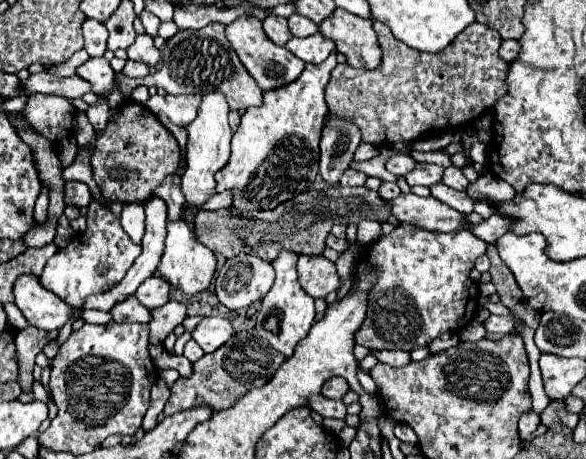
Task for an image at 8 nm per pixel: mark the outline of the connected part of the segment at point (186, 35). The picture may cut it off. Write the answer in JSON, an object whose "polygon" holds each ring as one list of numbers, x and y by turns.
{"polygon":[[208,24,200,30,180,30,166,42,160,68,154,74,146,78,130,78,120,72,116,74,116,82,122,86,122,96,130,96,136,86,156,86,164,88,168,94,206,94,206,90,222,90,230,102,230,108,238,112,262,104,262,90,234,54,230,42,226,40,224,24]]}

